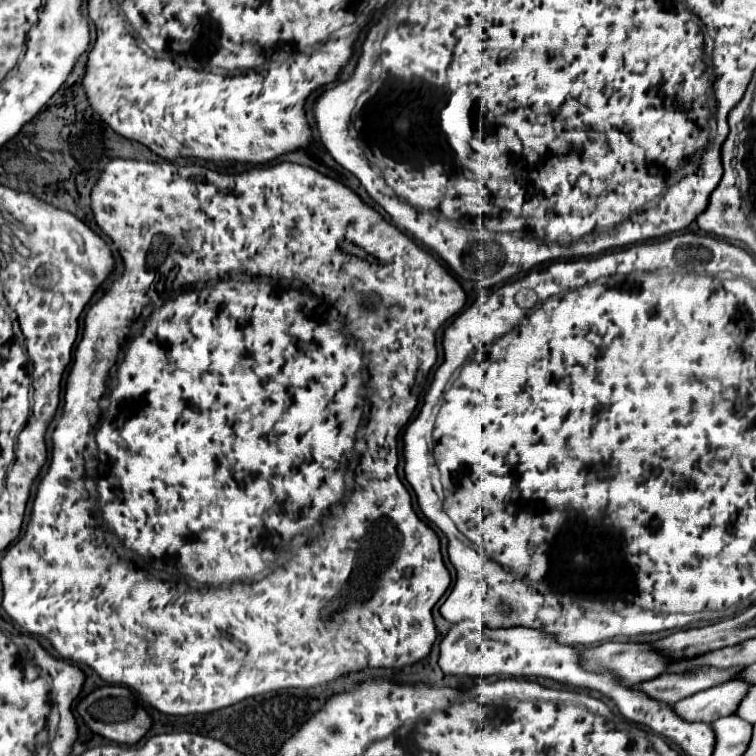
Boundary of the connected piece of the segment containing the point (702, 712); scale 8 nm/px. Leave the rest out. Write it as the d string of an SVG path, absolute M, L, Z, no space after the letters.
M731 681L731 683L723 683L705 691L699 691L683 701L677 701L673 705L675 713L679 713L679 717L683 717L689 723L711 723L719 717L731 715L739 701L745 697L749 685L741 683L741 681Z

